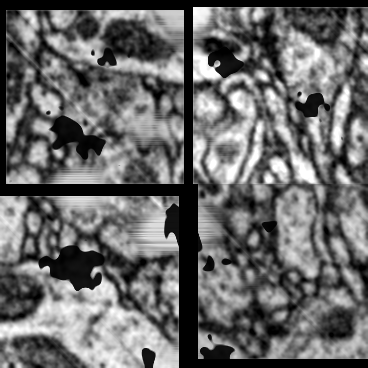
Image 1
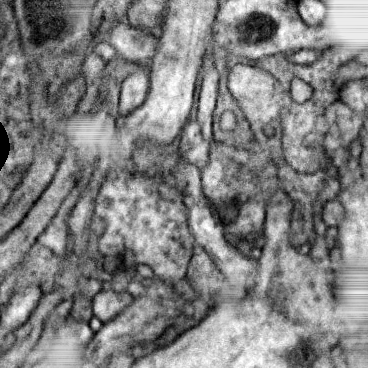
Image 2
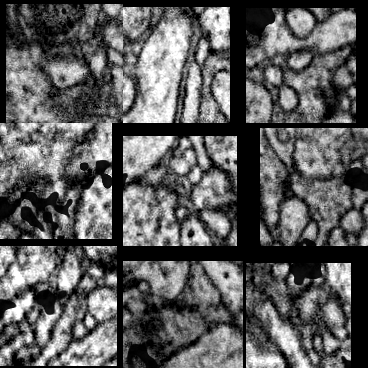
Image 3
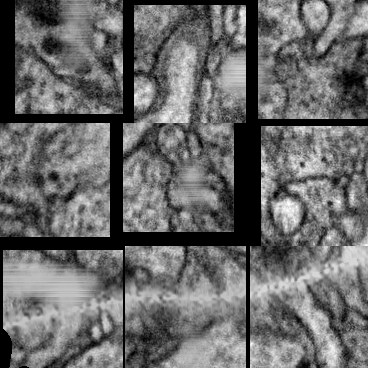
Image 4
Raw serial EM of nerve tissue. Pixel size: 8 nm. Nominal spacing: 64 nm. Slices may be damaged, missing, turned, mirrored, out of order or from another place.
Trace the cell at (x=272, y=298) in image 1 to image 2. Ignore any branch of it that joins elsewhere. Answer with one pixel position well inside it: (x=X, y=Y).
(x=107, y=304)

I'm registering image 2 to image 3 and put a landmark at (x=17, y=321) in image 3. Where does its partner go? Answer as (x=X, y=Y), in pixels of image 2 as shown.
(x=23, y=323)

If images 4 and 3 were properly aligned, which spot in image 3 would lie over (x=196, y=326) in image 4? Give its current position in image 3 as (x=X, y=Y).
(x=183, y=345)

